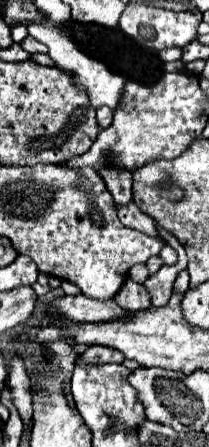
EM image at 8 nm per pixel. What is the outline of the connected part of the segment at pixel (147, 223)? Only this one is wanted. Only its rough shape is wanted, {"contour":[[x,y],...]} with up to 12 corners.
{"contour":[[133,202],[115,204],[119,220],[127,228],[155,236],[155,220]]}

